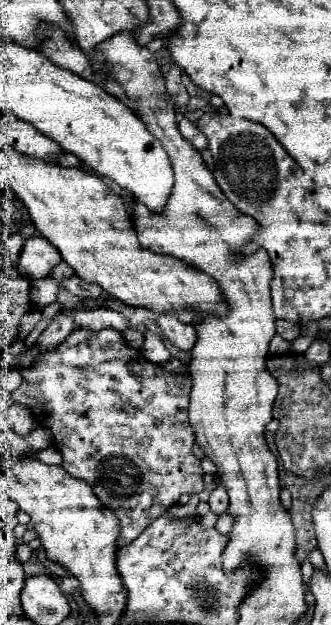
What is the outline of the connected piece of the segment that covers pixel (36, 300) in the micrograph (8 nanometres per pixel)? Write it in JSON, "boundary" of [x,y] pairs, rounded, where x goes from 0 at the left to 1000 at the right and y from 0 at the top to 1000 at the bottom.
{"boundary":[[[139,443],[127,450],[103,450],[91,462],[91,478],[103,494],[133,494],[145,485],[163,485],[175,472],[175,453],[157,443]]]}

